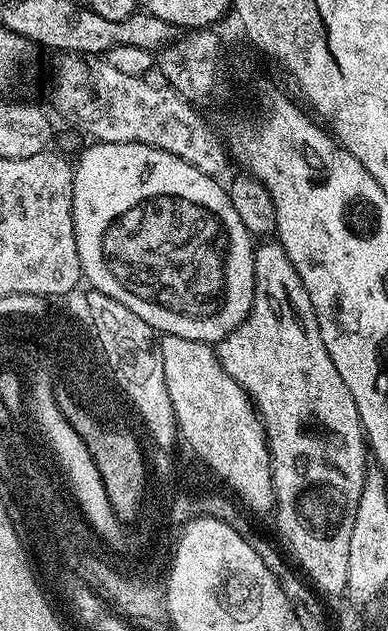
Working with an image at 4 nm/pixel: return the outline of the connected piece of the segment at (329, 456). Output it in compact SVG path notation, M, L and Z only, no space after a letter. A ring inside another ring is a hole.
M263 240L255 246L255 255L253 256L253 304L251 310L247 313L247 318L229 336L225 336L215 346L215 354L219 357L221 368L241 388L252 402L255 403L256 410L259 411L259 417L263 420L263 429L267 432L267 447L271 450L271 479L275 489L275 504L273 515L275 514L275 526L279 529L281 537L287 541L287 546L291 549L294 565L305 575L306 581L320 595L339 594L342 595L346 588L348 579L348 561L349 561L349 540L352 539L353 524L356 523L358 501L361 500L361 492L366 482L366 476L369 473L367 467L367 458L369 462L369 446L366 442L363 432L363 425L359 422L359 413L357 404L353 404L353 396L349 396L349 388L345 388L345 380L341 380L333 360L329 360L329 352L325 352L325 340L321 340L321 332L317 324L317 316L313 312L313 300L309 300L309 292L305 292L305 284L293 268L293 260L289 260L289 252L278 240Z

